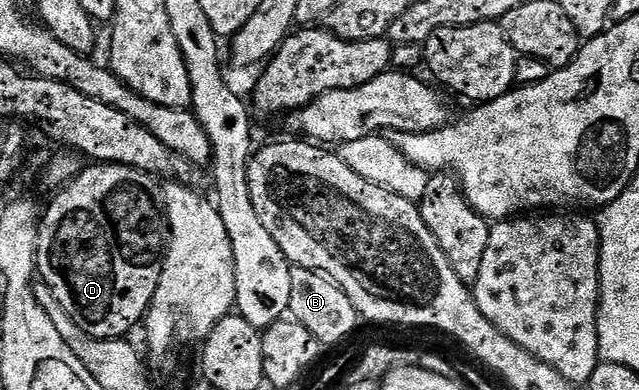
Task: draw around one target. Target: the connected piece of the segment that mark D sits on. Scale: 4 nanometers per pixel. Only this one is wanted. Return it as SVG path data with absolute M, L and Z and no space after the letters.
M91 163L86 167L80 168L79 174L71 178L58 190L59 193L51 201L51 206L46 206L45 212L42 214L39 223L39 246L37 247L37 255L35 263L37 266L38 276L41 281L47 284L53 293L54 298L61 303L61 307L65 309L65 313L73 319L82 331L97 338L98 340L113 340L115 338L126 338L127 332L134 327L135 324L142 322L146 318L153 295L157 291L157 283L161 279L161 271L163 270L163 258L167 251L167 239L169 236L169 226L167 224L167 215L161 204L161 185L152 174L142 173L133 167L125 167L124 165L105 165L102 163Z

